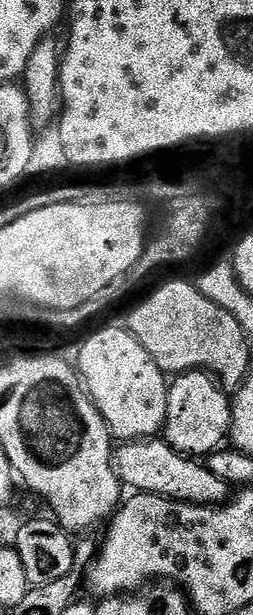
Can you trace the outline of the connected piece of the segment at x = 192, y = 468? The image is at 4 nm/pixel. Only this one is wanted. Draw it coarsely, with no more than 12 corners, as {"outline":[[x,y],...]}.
{"outline":[[160,437],[116,447],[130,491],[192,506],[230,497],[228,482]]}

